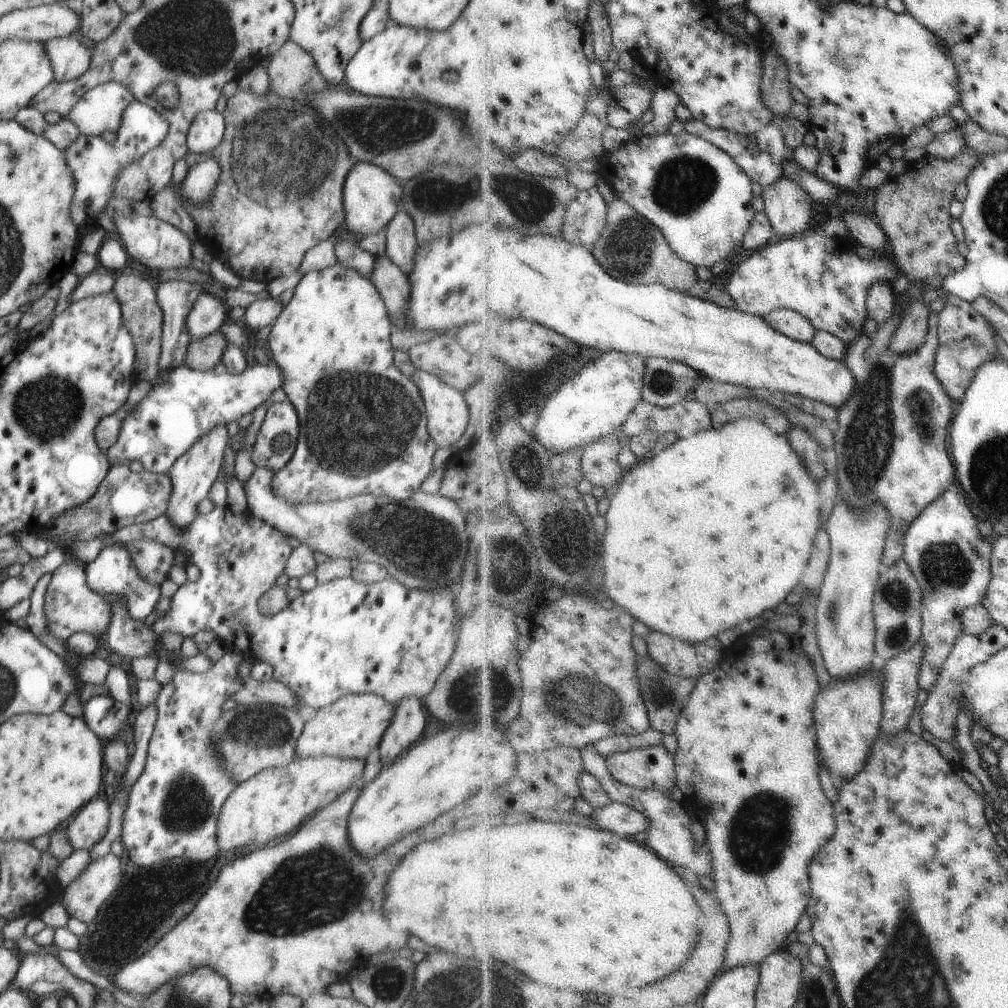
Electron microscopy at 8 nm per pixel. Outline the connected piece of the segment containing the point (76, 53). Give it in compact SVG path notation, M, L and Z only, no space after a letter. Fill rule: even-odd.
M74 35L44 42L56 82L70 82L80 78L91 67L90 48Z

